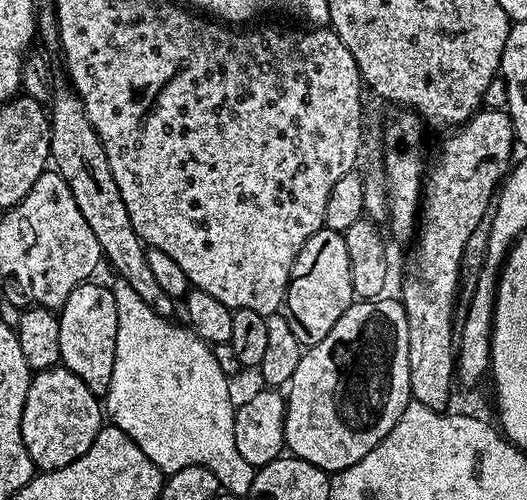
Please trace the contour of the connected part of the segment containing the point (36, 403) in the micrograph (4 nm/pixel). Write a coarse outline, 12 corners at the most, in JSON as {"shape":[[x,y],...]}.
{"shape":[[57,366],[29,379],[22,442],[37,469],[82,458],[101,401]]}

